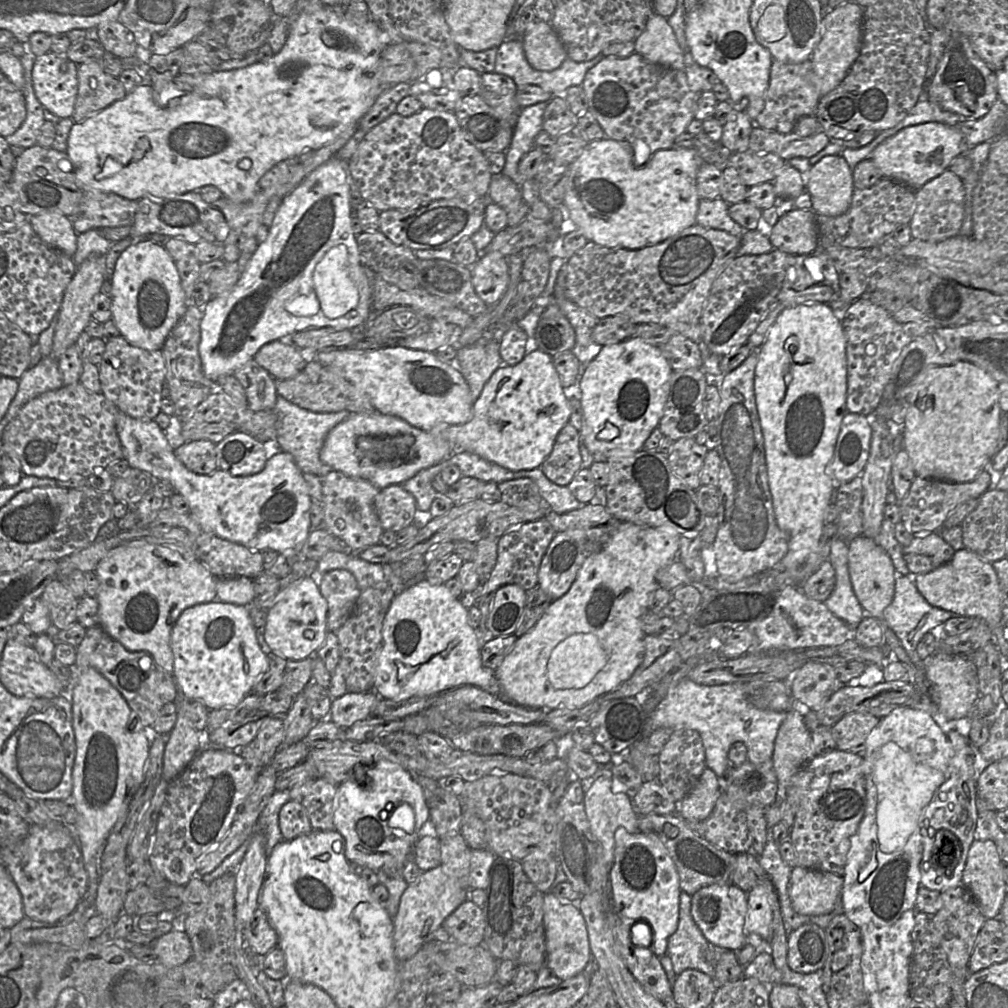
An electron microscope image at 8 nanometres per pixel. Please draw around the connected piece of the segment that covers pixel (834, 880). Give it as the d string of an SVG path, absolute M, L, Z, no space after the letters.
M796 866L792 869L788 893L797 914L817 916L831 913L843 888L843 876Z

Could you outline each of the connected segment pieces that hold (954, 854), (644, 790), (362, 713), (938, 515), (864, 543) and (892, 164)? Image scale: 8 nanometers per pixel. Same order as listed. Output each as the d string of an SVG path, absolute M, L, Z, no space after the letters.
M940 829L934 836L930 864L940 874L951 874L961 858L959 839L949 830Z
M644 781L632 799L637 814L670 815L678 813L678 803L657 781Z
M376 692L346 693L333 699L329 719L340 728L348 728L355 722L373 715L380 698Z
M984 469L972 481L963 483L916 476L907 495L898 502L901 522L903 522L913 534L938 532L943 527L945 519L958 505L969 499L979 498L991 488L994 485L996 475L997 474L993 474L989 469Z
M858 536L848 543L848 571L854 593L862 608L878 620L890 605L895 592L895 567L888 553L875 539Z
M928 122L901 129L888 137L872 152L873 161L883 178L919 189L949 168L951 161L969 149L960 129L955 125Z

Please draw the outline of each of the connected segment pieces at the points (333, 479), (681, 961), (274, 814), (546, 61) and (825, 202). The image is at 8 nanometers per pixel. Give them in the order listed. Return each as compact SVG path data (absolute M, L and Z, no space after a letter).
M331 470L321 478L324 519L319 528L338 537L352 550L359 551L380 543L384 529L374 508L379 488L372 483Z
M680 893L679 922L667 945L674 972L681 974L686 969L696 969L714 979L714 966L706 959L710 944L691 915L691 895Z
M276 791L260 814L256 830L261 830L265 836L267 858L273 848L285 840L279 827L279 812L288 801L289 791Z
M536 19L523 37L523 50L528 63L539 71L553 71L567 58L565 48L551 23Z
M828 155L811 166L805 175L805 189L812 202L815 214L835 217L847 212L854 191L852 169L840 155Z

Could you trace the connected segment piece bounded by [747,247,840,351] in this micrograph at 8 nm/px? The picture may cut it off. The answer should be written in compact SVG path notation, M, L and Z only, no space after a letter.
M819 247L807 255L788 257L787 276L783 285L765 317L748 338L747 343L752 351L764 343L770 327L784 309L804 303L830 303L837 300L840 294L839 275L830 257Z

